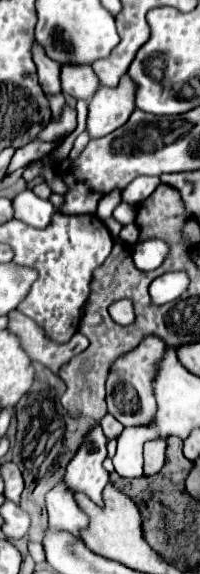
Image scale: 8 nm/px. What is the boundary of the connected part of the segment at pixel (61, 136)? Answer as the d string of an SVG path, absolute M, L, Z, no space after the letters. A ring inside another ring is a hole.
M64 107L60 121L50 121L50 125L42 131L42 141L58 141L60 144L77 126L77 113L71 107Z

